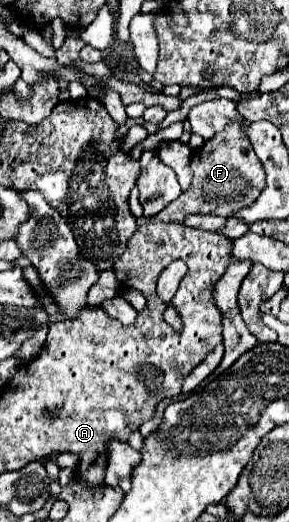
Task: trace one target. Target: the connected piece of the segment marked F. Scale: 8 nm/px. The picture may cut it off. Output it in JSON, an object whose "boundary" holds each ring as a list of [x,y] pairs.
{"boundary":[[[227,127],[225,131],[217,133],[213,139],[205,141],[203,147],[191,153],[191,171],[193,181],[187,191],[183,191],[173,203],[169,203],[159,215],[151,217],[153,221],[181,223],[189,215],[219,215],[219,217],[235,217],[243,207],[249,207],[265,189],[263,179],[263,165],[255,155],[247,135],[241,127]]]}

